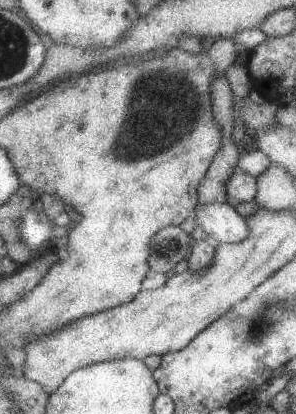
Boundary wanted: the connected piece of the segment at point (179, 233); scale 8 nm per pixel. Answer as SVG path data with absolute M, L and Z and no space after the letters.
M168 226L158 231L149 251L149 269L168 273L182 259L188 260L193 251L194 239L178 226Z

